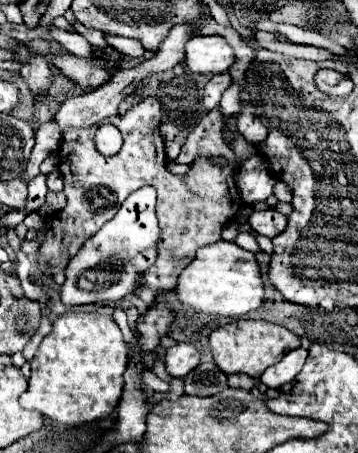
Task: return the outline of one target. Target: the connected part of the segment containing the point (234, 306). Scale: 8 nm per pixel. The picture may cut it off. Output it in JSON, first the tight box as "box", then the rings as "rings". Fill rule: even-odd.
{"box":[174,240,264,318],"rings":[[[226,240],[200,248],[196,252],[196,258],[178,276],[174,292],[184,306],[190,306],[204,314],[228,318],[240,318],[250,310],[256,310],[264,300],[260,268],[254,254]]]}

